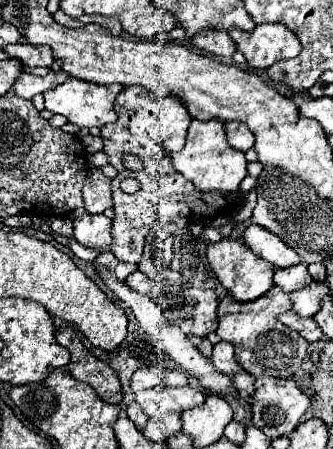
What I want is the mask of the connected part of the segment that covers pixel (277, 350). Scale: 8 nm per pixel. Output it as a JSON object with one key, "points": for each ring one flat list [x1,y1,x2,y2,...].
{"points":[[273,286,267,294,253,302,237,302,233,296,225,296,219,304,219,328,217,334,221,340,235,346,237,362,253,376,269,374,277,378,293,378,293,372,301,366,307,342,293,330,285,328,279,320,279,312,291,310,291,298,279,286]]}

